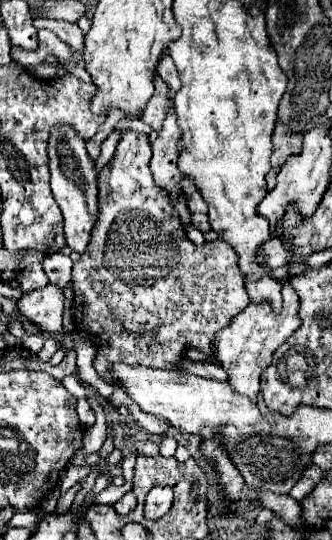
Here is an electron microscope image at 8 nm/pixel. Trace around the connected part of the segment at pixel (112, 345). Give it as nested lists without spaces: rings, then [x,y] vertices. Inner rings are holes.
[[[127,130],[121,134],[121,140],[117,144],[115,156],[111,158],[111,162],[103,168],[103,172],[99,174],[99,218],[95,222],[95,228],[91,230],[91,240],[87,250],[81,254],[81,258],[73,264],[73,278],[71,278],[71,286],[73,286],[73,302],[75,302],[75,326],[77,332],[81,332],[83,336],[93,334],[97,340],[97,356],[93,360],[93,366],[97,370],[97,374],[101,378],[107,378],[107,364],[111,362],[127,362],[127,364],[141,364],[141,366],[151,366],[151,368],[159,368],[159,370],[177,370],[175,362],[185,358],[185,350],[187,348],[199,348],[203,350],[207,356],[211,354],[207,350],[207,346],[211,346],[211,338],[215,336],[215,332],[219,332],[223,326],[227,326],[227,322],[231,322],[231,318],[235,314],[239,314],[247,304],[247,290],[245,290],[245,274],[239,270],[237,264],[237,252],[223,240],[215,240],[215,242],[205,242],[203,246],[195,246],[185,234],[183,234],[183,226],[179,224],[179,216],[173,208],[171,198],[167,198],[165,190],[159,190],[153,182],[153,174],[149,168],[149,160],[151,160],[151,144],[147,140],[145,134],[135,132],[135,130]]]

